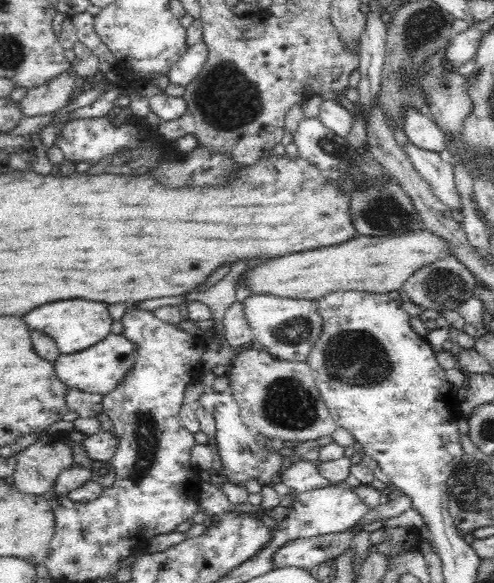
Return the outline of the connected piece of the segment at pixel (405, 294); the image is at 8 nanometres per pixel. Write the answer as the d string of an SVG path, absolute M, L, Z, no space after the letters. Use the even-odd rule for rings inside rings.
M451 255L445 259L439 259L431 265L425 265L417 269L402 288L402 297L418 305L422 310L433 309L443 311L443 307L457 311L461 303L467 302L474 297L474 290L478 285L478 279L473 272L465 267L455 256Z

